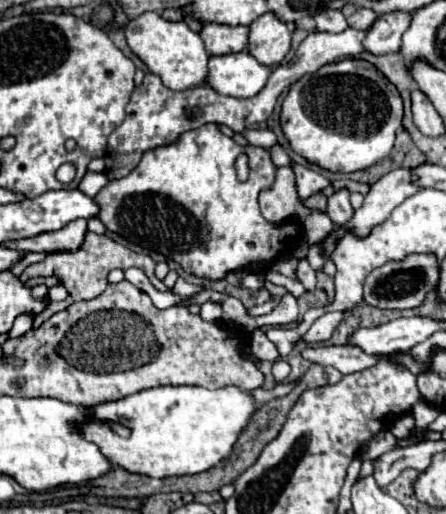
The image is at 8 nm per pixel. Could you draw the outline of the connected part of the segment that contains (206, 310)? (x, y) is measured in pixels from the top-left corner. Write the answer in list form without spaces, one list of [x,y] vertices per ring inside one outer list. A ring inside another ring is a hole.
[[[207,301],[201,305],[201,317],[205,321],[221,321],[221,313],[223,313],[223,307],[221,303],[215,303],[215,301]]]

